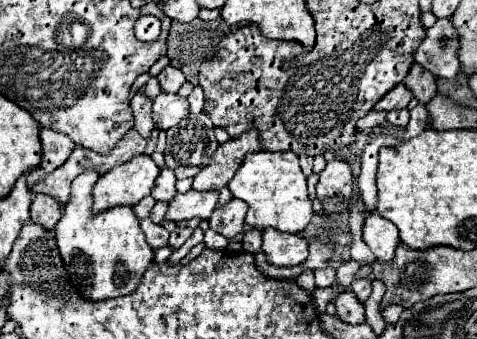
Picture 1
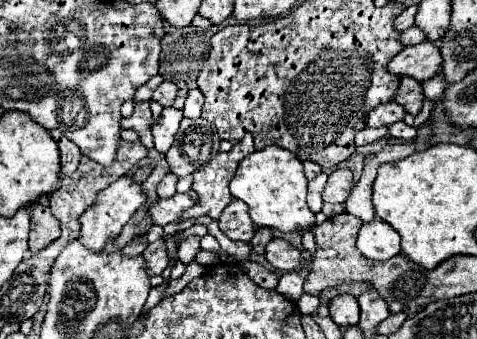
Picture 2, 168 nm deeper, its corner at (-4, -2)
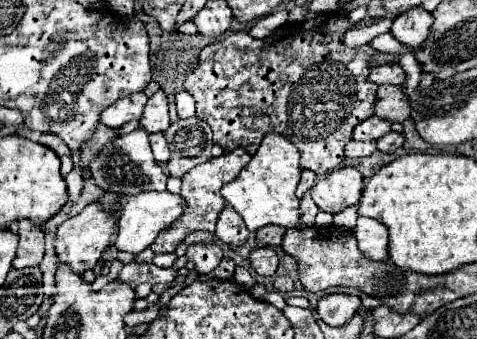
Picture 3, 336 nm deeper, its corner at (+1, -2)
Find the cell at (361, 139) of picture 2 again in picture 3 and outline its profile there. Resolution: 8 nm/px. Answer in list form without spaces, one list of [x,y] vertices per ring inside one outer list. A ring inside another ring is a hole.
[[[350,139],[346,145],[346,157],[366,157],[376,151],[376,141],[356,141]]]

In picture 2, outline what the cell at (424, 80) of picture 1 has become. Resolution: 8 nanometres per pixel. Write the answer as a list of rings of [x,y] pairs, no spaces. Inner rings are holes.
[[[403,77],[399,83],[399,89],[393,97],[395,103],[399,103],[401,107],[405,107],[407,113],[417,115],[421,111],[421,103],[423,103],[423,89],[421,83],[417,83],[411,77]]]

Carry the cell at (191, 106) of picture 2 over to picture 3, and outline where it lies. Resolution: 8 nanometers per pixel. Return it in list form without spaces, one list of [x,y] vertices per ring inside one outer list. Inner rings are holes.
[[[188,91],[176,93],[176,109],[178,109],[178,117],[180,119],[186,119],[186,117],[194,115],[196,103],[194,103],[194,99],[192,99],[192,95]]]

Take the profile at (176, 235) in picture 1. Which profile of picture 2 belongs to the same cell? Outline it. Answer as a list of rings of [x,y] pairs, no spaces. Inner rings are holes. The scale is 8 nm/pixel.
[[[191,235],[191,237],[187,237],[183,243],[179,243],[177,257],[179,257],[181,263],[189,265],[191,261],[195,261],[199,249],[201,249],[201,247],[199,247],[199,237],[197,237],[197,235]]]

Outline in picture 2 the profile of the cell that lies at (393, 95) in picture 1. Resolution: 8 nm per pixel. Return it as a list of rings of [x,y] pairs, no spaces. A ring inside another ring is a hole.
[[[389,101],[385,105],[375,107],[367,115],[367,127],[389,127],[397,121],[403,121],[403,117],[405,117],[403,107],[399,107],[395,101]]]

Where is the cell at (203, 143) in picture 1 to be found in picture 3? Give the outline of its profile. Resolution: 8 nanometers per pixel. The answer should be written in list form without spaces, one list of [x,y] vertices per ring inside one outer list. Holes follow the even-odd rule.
[[[198,117],[178,119],[164,131],[170,145],[168,171],[172,177],[182,177],[198,163],[206,163],[212,155],[212,131],[210,125]]]

